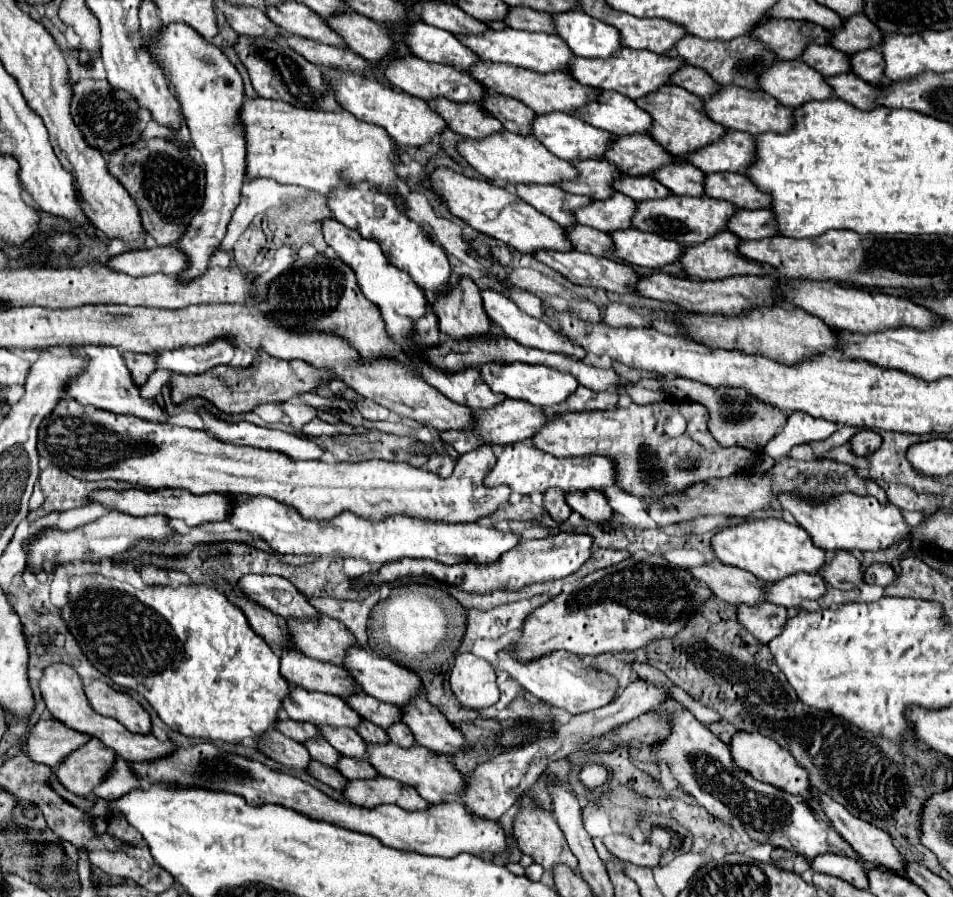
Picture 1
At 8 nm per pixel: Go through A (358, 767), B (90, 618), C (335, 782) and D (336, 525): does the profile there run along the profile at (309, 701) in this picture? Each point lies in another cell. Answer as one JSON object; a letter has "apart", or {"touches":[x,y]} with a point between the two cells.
{"A":"apart","B":{"touches":[285,699]},"C":"apart","D":"apart"}

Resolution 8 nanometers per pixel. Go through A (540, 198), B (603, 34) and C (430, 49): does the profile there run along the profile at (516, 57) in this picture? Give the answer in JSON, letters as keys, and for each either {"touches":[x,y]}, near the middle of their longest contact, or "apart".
{"A":"apart","B":{"touches":[566,44]},"C":{"touches":[469,47]}}

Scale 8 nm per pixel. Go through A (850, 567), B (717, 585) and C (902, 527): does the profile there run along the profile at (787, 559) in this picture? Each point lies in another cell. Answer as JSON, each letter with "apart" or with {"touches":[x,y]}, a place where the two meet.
{"A":{"touches":[824,564]},"B":{"touches":[742,569]},"C":{"touches":[812,539]}}

